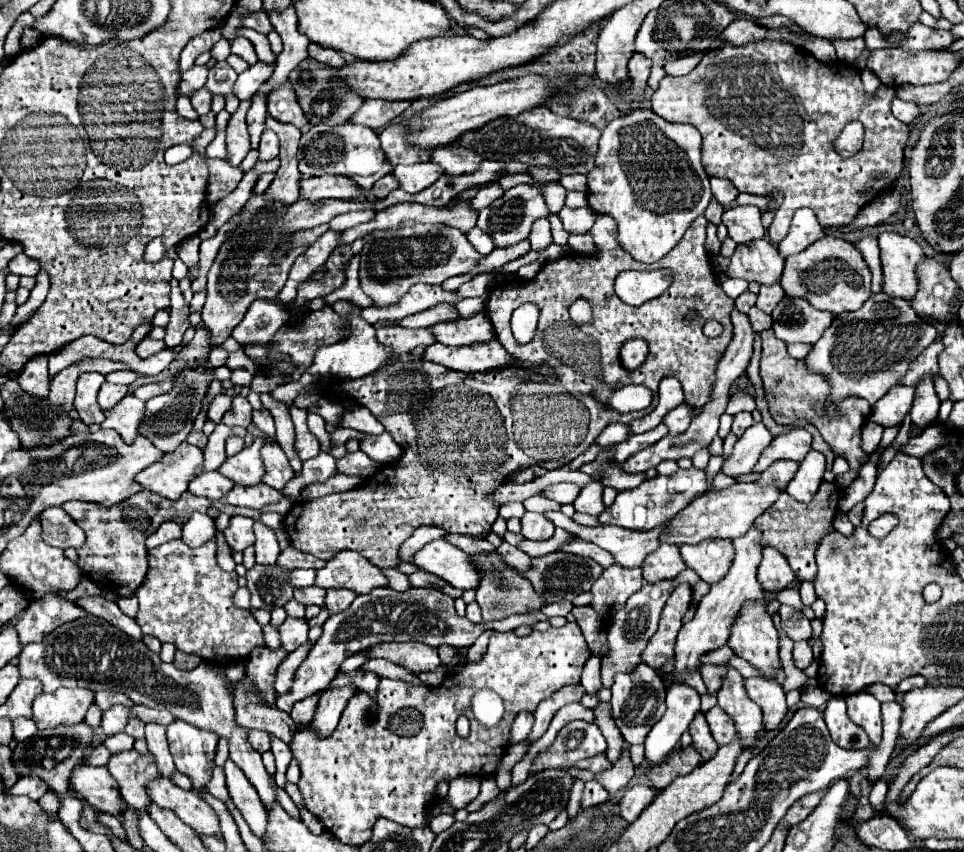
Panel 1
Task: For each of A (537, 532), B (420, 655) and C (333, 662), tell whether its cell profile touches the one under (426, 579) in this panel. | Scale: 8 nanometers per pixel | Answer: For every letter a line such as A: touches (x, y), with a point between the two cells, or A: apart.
A: apart
B: apart
C: touches (435, 587)

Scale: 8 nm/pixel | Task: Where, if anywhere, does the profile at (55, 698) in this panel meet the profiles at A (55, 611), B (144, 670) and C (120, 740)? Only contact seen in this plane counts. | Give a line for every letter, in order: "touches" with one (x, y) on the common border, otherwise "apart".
A: apart
B: touches (70, 687)
C: apart

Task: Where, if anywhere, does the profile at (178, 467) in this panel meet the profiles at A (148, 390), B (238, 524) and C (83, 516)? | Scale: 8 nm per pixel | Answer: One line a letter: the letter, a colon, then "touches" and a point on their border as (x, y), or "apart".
A: apart
B: apart
C: touches (163, 496)

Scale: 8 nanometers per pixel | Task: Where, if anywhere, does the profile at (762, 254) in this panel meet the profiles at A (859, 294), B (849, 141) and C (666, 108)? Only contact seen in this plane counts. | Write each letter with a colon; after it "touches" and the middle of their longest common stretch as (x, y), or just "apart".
A: touches (783, 269)
B: apart
C: touches (771, 240)

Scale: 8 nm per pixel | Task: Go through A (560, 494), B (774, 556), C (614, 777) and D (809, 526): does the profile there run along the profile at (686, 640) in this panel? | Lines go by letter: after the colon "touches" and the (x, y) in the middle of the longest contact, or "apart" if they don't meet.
A: apart
B: touches (757, 570)
C: apart
D: touches (761, 534)

